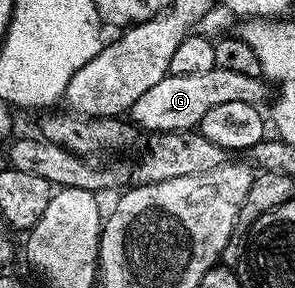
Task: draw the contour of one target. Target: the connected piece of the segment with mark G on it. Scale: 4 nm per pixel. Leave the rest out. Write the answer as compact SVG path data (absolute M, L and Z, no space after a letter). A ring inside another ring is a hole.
M212 68L207 74L179 74L178 76L167 75L139 102L129 107L127 116L138 129L146 128L146 133L158 132L187 132L196 129L201 123L203 114L222 102L247 102L248 104L260 105L265 96L267 84L264 79L238 74L232 70ZM141 127L141 128L140 128Z

